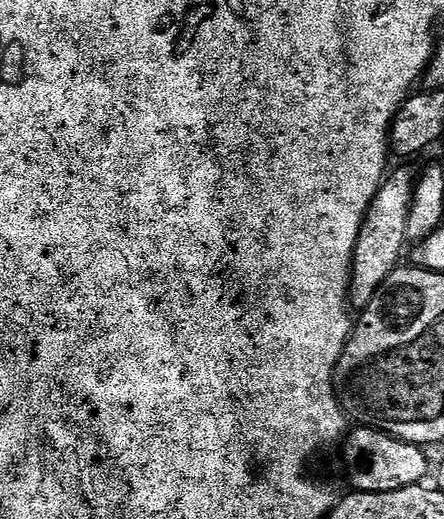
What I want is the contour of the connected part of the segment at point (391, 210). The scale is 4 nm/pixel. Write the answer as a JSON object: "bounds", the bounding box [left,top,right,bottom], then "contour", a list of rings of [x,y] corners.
{"bounds":[350,164,418,308],"contour":[[[408,164],[400,166],[387,175],[384,187],[372,202],[372,209],[368,212],[368,219],[364,221],[364,229],[360,231],[360,242],[356,246],[356,259],[352,262],[352,288],[350,302],[353,307],[363,308],[372,303],[373,298],[384,287],[384,281],[398,269],[404,254],[404,245],[410,240],[408,217],[412,212],[412,198],[418,181],[417,171],[412,171]]]}

